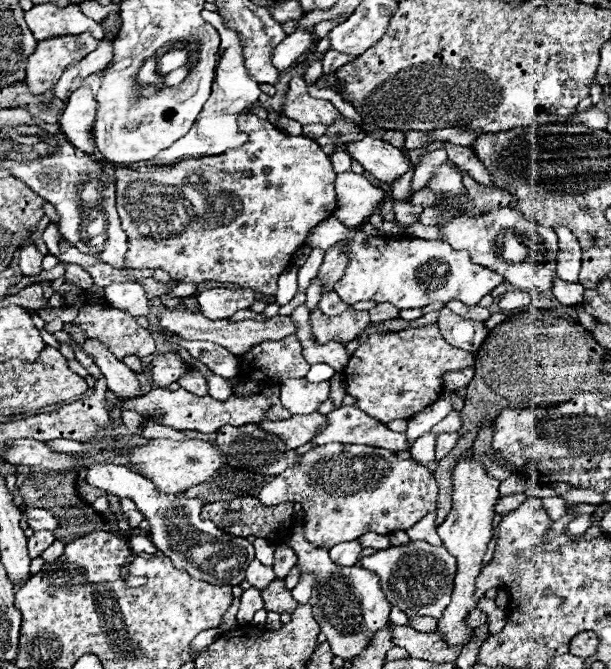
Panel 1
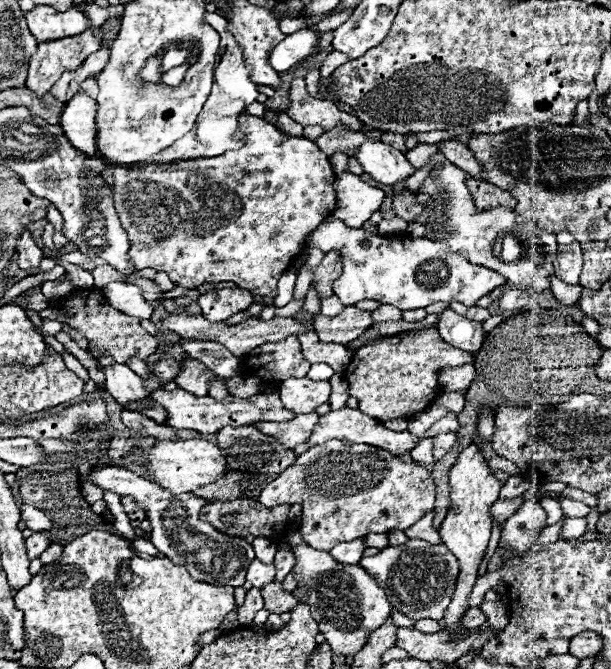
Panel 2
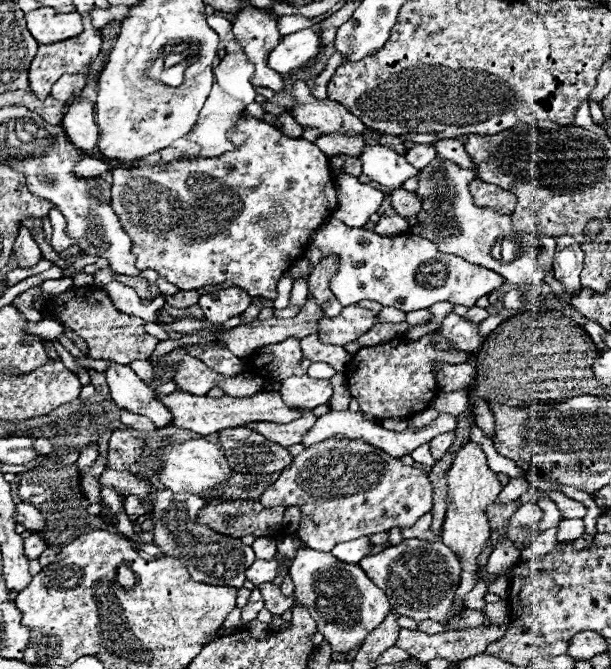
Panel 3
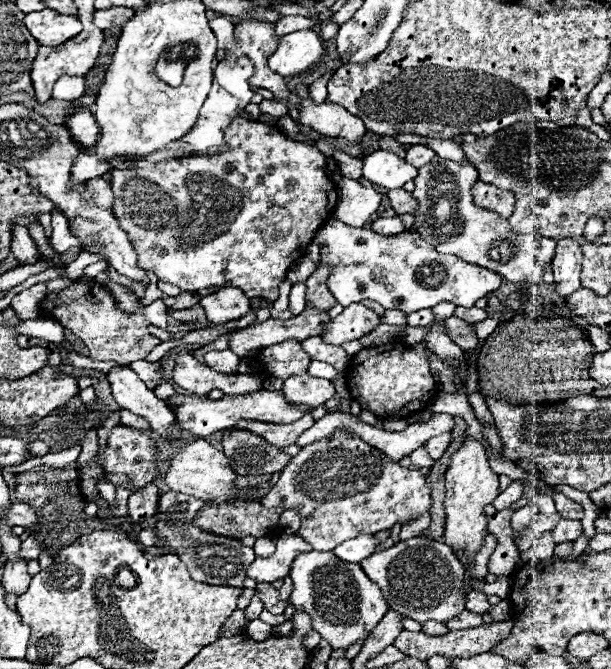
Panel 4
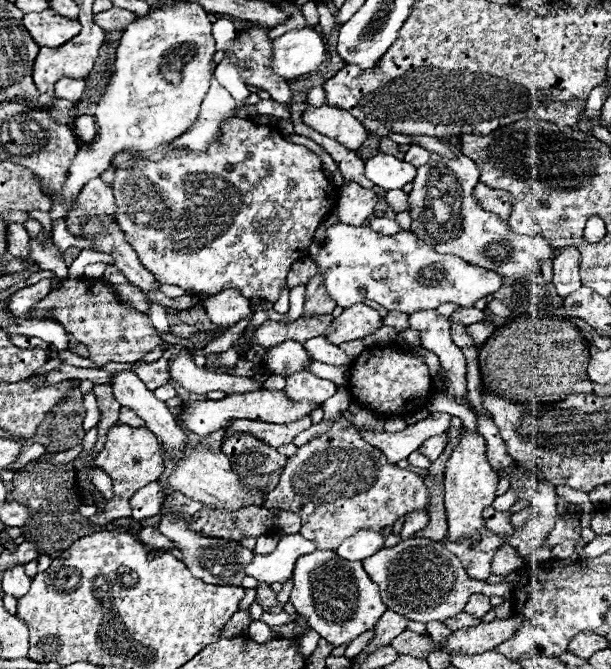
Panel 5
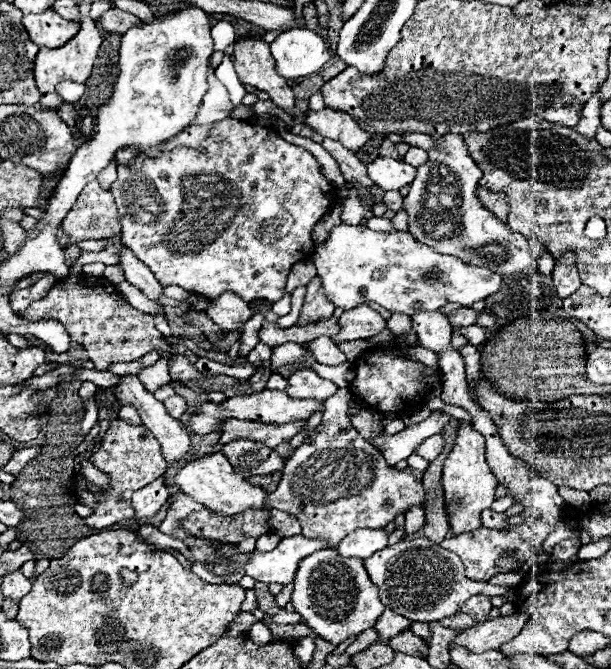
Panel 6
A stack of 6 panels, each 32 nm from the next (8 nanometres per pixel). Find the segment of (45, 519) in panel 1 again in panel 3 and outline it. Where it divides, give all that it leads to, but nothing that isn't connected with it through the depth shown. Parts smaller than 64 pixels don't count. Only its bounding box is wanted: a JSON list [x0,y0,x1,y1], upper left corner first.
[16,504,46,530]

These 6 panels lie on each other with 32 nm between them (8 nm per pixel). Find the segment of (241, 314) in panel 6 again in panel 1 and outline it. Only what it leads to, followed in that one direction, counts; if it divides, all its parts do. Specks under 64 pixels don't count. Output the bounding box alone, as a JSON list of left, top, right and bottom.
[198,288,254,320]

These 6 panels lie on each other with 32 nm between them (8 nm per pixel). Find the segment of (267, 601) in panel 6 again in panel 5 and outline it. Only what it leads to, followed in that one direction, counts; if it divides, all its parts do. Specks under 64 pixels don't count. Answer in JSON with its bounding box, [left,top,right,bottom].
[256,582,284,614]

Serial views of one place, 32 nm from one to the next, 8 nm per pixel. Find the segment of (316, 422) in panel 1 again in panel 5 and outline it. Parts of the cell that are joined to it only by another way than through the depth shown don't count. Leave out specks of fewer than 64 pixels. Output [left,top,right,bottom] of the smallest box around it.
[224,416,310,448]

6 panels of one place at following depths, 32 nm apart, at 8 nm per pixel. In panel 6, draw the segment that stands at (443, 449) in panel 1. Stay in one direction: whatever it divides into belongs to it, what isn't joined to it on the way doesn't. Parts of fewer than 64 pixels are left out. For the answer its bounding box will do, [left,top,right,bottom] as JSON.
[414,435,444,461]

